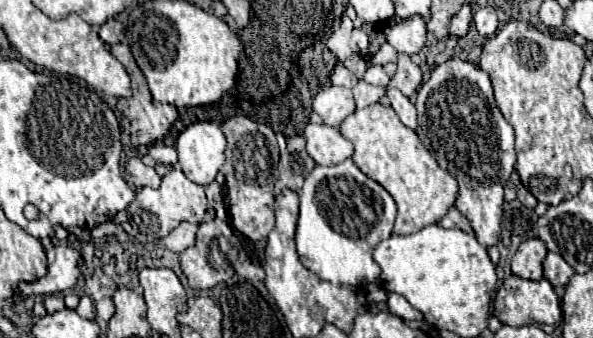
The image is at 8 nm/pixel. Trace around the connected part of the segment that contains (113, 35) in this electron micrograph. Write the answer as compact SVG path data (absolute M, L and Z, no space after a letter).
M107 20L101 28L99 28L99 38L105 44L119 44L121 40L125 40L125 28L119 20Z

